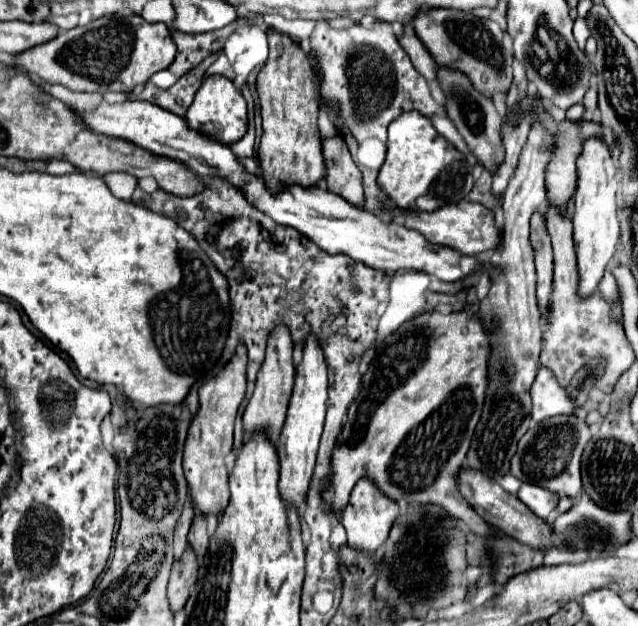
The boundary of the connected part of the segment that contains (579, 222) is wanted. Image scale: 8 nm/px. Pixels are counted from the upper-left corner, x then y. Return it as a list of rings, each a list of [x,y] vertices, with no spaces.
[[[601,139],[585,141],[583,153],[577,159],[577,193],[575,193],[575,213],[573,213],[573,241],[577,253],[579,287],[577,295],[581,299],[597,293],[603,273],[615,255],[615,245],[619,241],[619,221],[617,221],[617,183],[615,183],[615,163],[609,147]]]

